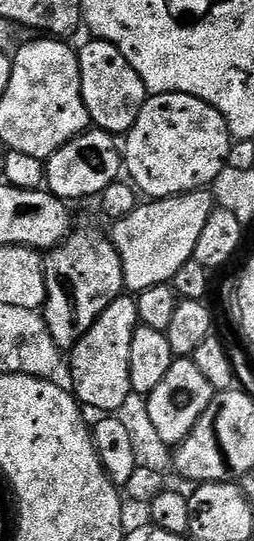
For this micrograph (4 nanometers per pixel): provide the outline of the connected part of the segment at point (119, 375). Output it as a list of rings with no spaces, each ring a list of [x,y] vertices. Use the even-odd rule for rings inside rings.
[[[130,294],[118,295],[97,317],[97,321],[75,342],[75,346],[69,351],[69,364],[72,373],[72,392],[84,408],[92,407],[99,413],[118,413],[125,401],[132,393],[131,382],[129,381],[129,353],[133,349],[133,333],[141,326],[139,321],[138,302]]]

